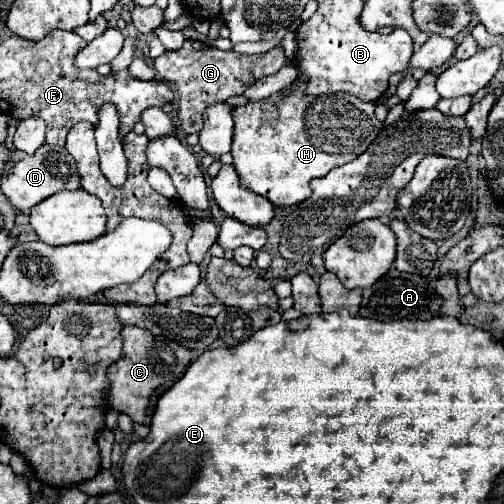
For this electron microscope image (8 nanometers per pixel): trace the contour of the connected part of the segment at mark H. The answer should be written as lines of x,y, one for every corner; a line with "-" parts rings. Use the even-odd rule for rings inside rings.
302,86
292,88
292,90
286,90
286,96
282,96
282,94
272,94
272,96
264,98
264,100
260,100
260,102
250,102
250,104
246,104
246,106
238,106
238,108
234,110
234,142
232,142
232,156
234,156
234,162
232,162
232,166
234,166
234,170
236,170
238,178
240,178
240,184
242,184
244,188
248,188
250,192
268,198
274,206
294,206
294,204
304,202
304,200
312,194
310,180
322,178
322,176
326,176
332,168
352,162
352,160
358,158
358,156
370,146
370,142
376,138
376,134
378,134
380,128
382,128
382,122
374,116
374,108
376,108
374,102
364,102
364,100
360,100
360,98
356,98
356,96
352,96
352,94
322,94
320,98
312,98
310,94
306,94
306,90
304,90

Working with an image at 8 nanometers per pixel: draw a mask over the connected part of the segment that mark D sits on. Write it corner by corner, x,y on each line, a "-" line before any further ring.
40,146
36,154
22,154
20,150
10,152
12,158
6,166
6,174
2,178
2,192
6,198
22,210
24,214
30,212
32,206
42,202
44,198
60,192
60,190
78,190
80,188
80,176
76,174
76,160
68,154
66,148
56,148
56,146

